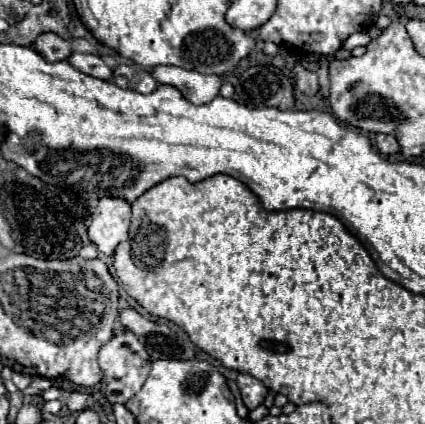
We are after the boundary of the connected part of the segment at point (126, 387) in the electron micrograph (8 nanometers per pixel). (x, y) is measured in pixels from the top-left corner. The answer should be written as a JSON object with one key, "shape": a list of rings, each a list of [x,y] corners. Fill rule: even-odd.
{"shape":[[[122,331],[118,335],[114,335],[100,351],[98,351],[98,365],[104,373],[104,383],[106,383],[106,397],[112,403],[126,403],[128,399],[132,399],[140,387],[144,385],[148,373],[150,373],[150,365],[152,359],[150,355],[144,351],[144,345],[136,339],[136,335],[132,335],[130,331]]]}

